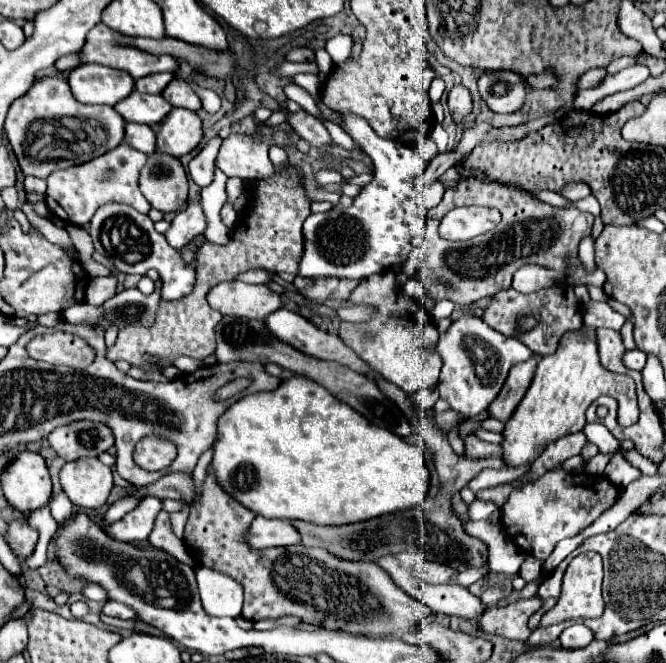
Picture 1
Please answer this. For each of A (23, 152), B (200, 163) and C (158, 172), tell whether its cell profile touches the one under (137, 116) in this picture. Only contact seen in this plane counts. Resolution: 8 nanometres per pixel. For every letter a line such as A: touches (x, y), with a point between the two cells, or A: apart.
A: touches (119, 114)
B: apart
C: apart

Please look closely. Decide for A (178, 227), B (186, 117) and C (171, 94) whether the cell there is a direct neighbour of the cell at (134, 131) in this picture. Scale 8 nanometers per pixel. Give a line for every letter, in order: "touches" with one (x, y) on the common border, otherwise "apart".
A: apart
B: touches (155, 137)
C: apart

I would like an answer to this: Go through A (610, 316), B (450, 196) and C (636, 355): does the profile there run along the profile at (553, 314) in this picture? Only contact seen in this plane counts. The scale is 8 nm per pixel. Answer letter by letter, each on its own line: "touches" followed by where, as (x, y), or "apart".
A: touches (582, 316)
B: touches (501, 290)
C: apart

